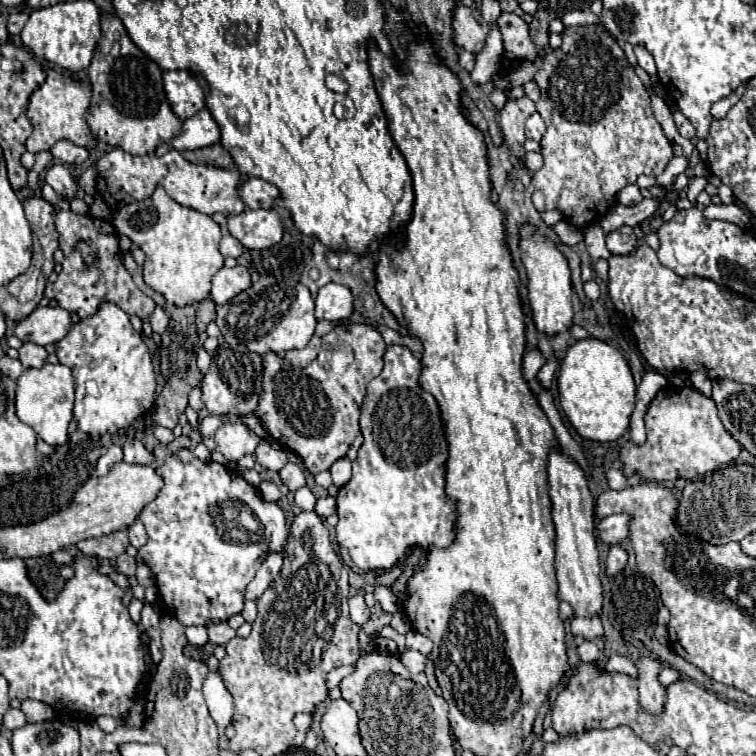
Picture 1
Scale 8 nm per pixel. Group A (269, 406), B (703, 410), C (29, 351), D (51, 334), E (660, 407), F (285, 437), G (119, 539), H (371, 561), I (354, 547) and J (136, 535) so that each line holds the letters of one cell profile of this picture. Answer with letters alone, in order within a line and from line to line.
A F
B E
C
D
G
H I
J

